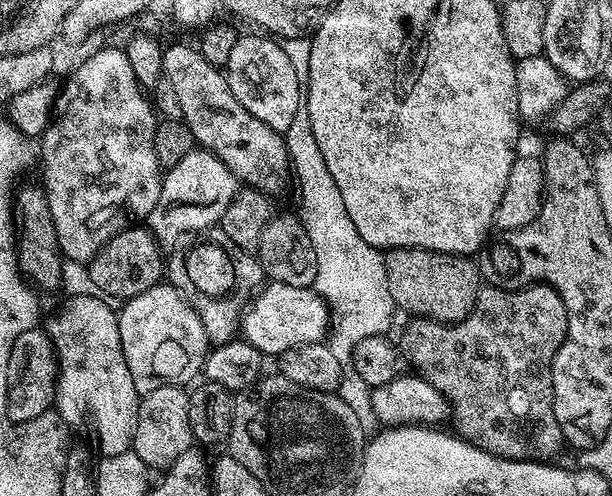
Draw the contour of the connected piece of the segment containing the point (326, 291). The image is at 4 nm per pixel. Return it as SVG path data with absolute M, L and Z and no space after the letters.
M300 108L297 116L293 116L285 139L293 178L295 182L299 181L297 217L303 223L305 232L309 232L313 252L317 252L317 276L313 289L326 299L332 314L333 327L329 332L329 345L337 364L341 364L341 384L337 393L357 415L362 429L371 426L371 422L379 426L373 412L372 387L361 380L357 368L353 368L351 357L353 348L357 348L361 340L368 336L386 335L391 321L397 315L393 296L389 296L384 251L366 242L361 237L361 232L357 232L353 220L349 220L349 212L345 212L345 203L341 200L341 188L337 188L337 180L329 176L329 168L325 168L321 148L317 148L317 140L313 140L313 124L309 124L307 109Z

